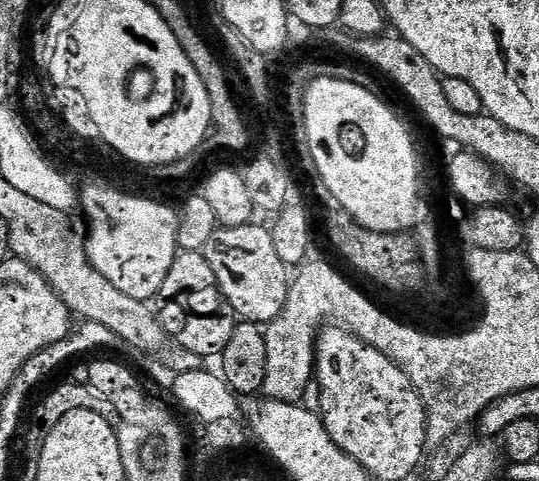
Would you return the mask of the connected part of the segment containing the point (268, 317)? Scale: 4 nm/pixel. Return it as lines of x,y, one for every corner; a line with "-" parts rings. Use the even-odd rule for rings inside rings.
257,223
239,227
218,227
207,239
203,256
215,271
217,286
225,296
228,308
238,318
254,321
254,326
265,327
276,319
287,303
291,282
290,270
275,252
273,234

